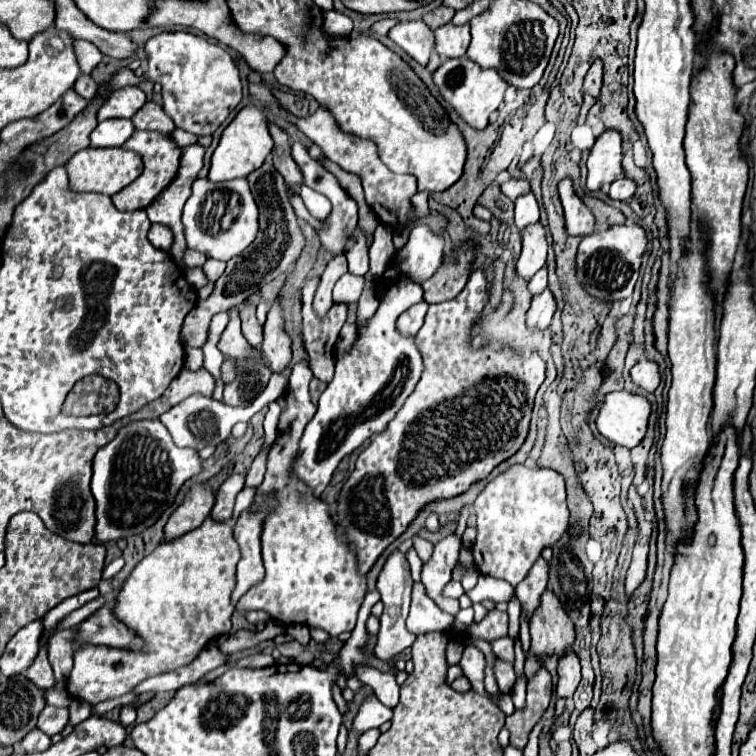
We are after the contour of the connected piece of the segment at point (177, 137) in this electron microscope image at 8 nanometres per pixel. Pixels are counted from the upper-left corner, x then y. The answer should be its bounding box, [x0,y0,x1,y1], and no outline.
[173,128,197,148]

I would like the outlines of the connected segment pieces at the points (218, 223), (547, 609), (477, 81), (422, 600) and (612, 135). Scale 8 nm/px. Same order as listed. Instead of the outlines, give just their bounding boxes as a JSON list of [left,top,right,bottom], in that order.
[[183,178,259,262],[531,588,575,656],[433,56,507,130],[407,582,453,636],[587,130,621,190]]

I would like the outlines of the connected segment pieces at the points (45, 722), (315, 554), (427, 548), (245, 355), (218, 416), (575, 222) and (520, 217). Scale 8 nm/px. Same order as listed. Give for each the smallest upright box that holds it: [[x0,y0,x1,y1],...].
[[37,706,69,736],[235,360,367,636],[413,536,433,562],[219,306,261,360],[159,373,288,450],[559,178,595,236],[515,192,539,234]]

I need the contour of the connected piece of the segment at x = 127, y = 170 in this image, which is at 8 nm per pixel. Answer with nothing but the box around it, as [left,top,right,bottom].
[65,147,143,196]

